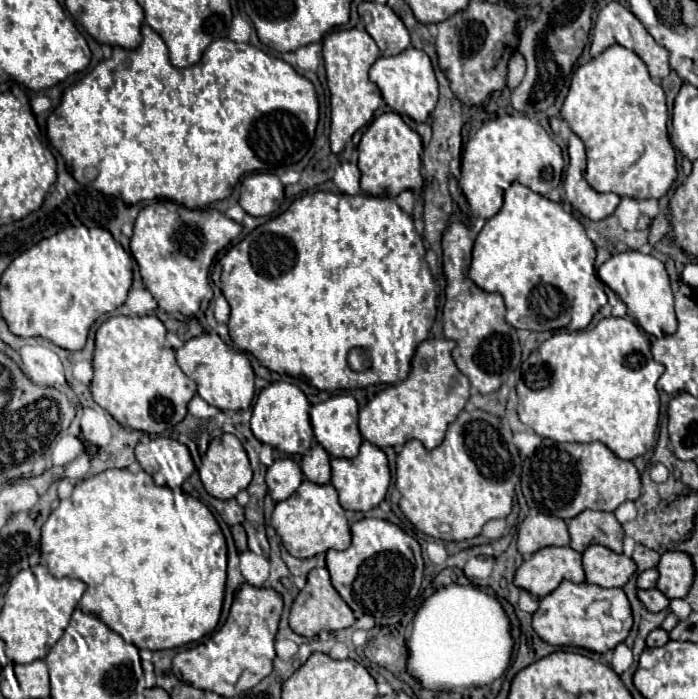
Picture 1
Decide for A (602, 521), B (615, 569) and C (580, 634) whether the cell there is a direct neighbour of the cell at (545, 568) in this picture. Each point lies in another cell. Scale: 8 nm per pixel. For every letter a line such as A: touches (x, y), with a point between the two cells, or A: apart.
A: touches (575, 549)
B: touches (583, 566)
C: touches (559, 584)

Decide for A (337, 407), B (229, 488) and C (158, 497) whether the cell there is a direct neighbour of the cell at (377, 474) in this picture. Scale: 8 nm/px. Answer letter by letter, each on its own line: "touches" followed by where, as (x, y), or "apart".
A: touches (350, 457)
B: apart
C: apart

